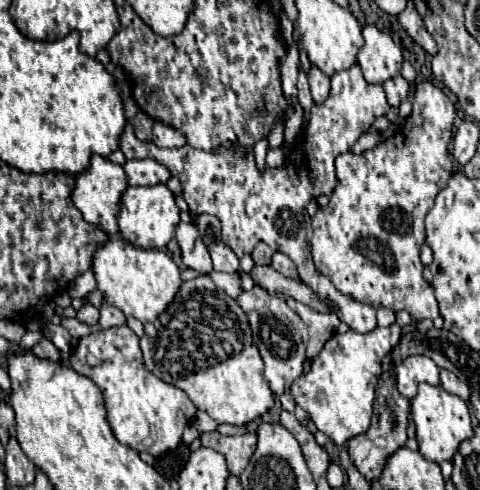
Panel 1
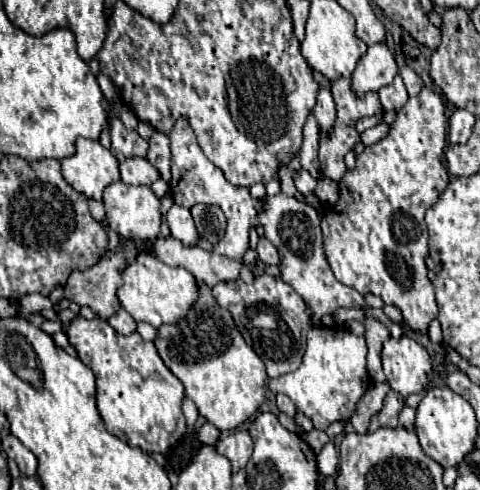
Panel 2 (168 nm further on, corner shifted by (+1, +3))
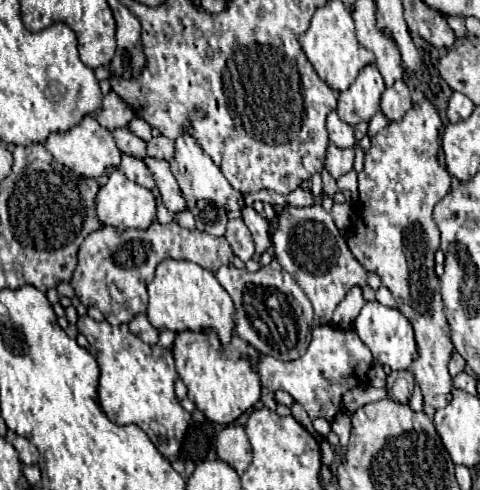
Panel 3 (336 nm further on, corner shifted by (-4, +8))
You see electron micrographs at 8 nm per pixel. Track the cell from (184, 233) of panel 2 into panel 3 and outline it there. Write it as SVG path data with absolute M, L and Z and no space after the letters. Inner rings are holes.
M144 158L144 162L148 164L150 172L154 174L154 180L156 180L156 186L162 194L162 202L164 206L176 214L176 212L184 212L188 206L186 206L186 200L184 196L180 196L180 188L170 172L170 166L168 162L164 160L154 160L154 158Z

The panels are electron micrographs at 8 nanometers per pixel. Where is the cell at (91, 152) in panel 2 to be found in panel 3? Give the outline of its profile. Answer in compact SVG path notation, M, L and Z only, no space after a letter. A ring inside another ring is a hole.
M84 116L84 120L66 134L52 134L44 142L44 146L54 156L54 160L60 160L60 164L72 168L72 172L76 172L78 176L92 176L92 178L100 178L108 168L118 168L122 156L122 152L116 148L112 140L112 134L106 128L102 128L92 116Z

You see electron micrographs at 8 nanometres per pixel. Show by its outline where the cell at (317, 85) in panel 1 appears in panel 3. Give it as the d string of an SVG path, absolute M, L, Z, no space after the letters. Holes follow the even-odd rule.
M332 110L326 118L326 128L328 128L328 136L330 142L336 144L338 148L352 148L356 144L354 138L354 128L350 124L346 124L344 120L340 120L340 116L336 114L336 110Z

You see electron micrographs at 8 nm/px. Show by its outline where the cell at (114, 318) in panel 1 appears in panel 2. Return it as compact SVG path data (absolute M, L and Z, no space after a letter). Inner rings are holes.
M119 309L117 317L111 317L111 319L109 319L109 325L111 325L117 333L121 333L121 335L131 335L131 333L137 331L135 319L133 319L125 309Z

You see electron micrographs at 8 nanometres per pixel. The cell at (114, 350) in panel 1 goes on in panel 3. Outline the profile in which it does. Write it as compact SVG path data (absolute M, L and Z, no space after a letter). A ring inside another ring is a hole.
M78 316L76 326L78 332L90 342L90 354L100 366L98 398L104 414L114 424L140 426L160 454L174 460L192 416L182 408L174 394L178 372L174 368L172 352L160 344L144 344L138 336L130 334L126 324L110 326L106 320L96 322L90 316Z

